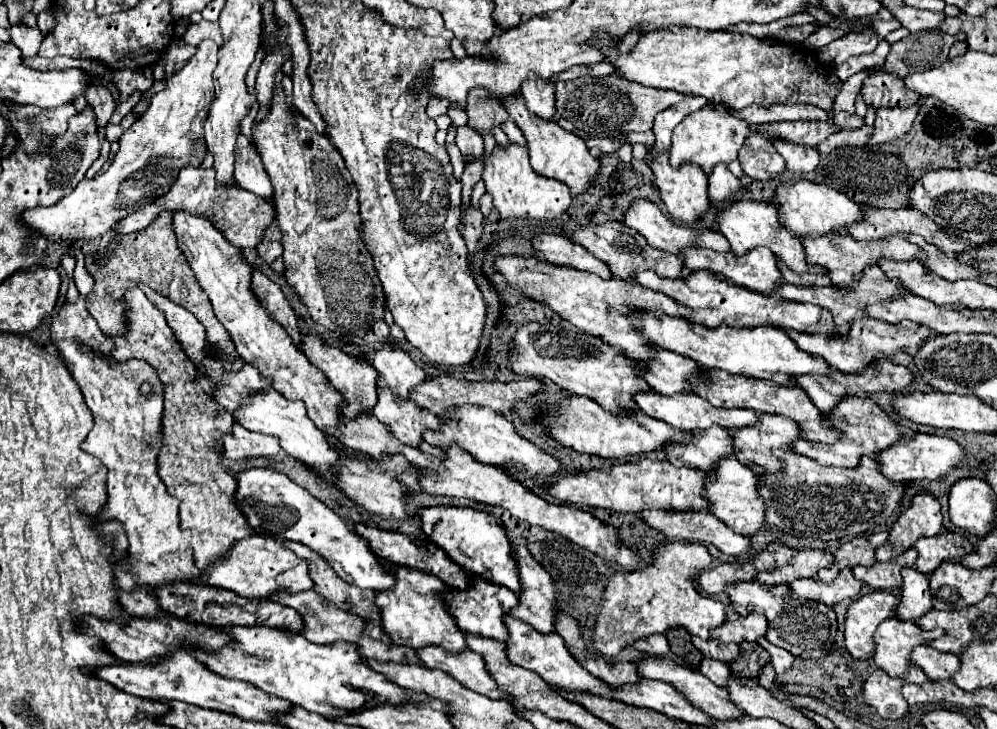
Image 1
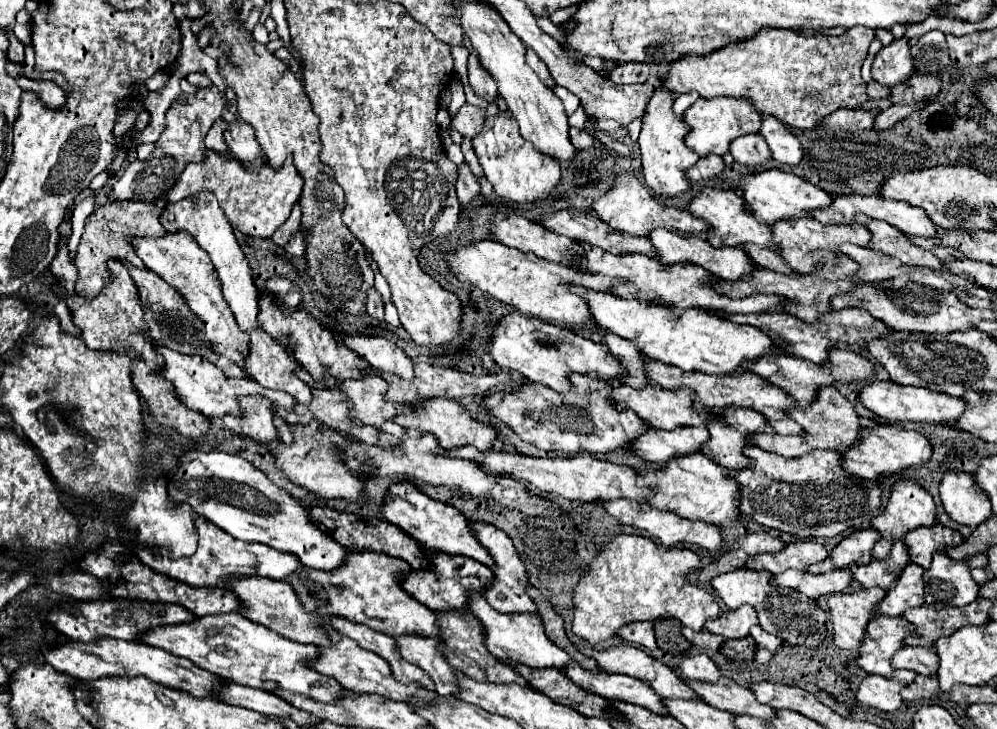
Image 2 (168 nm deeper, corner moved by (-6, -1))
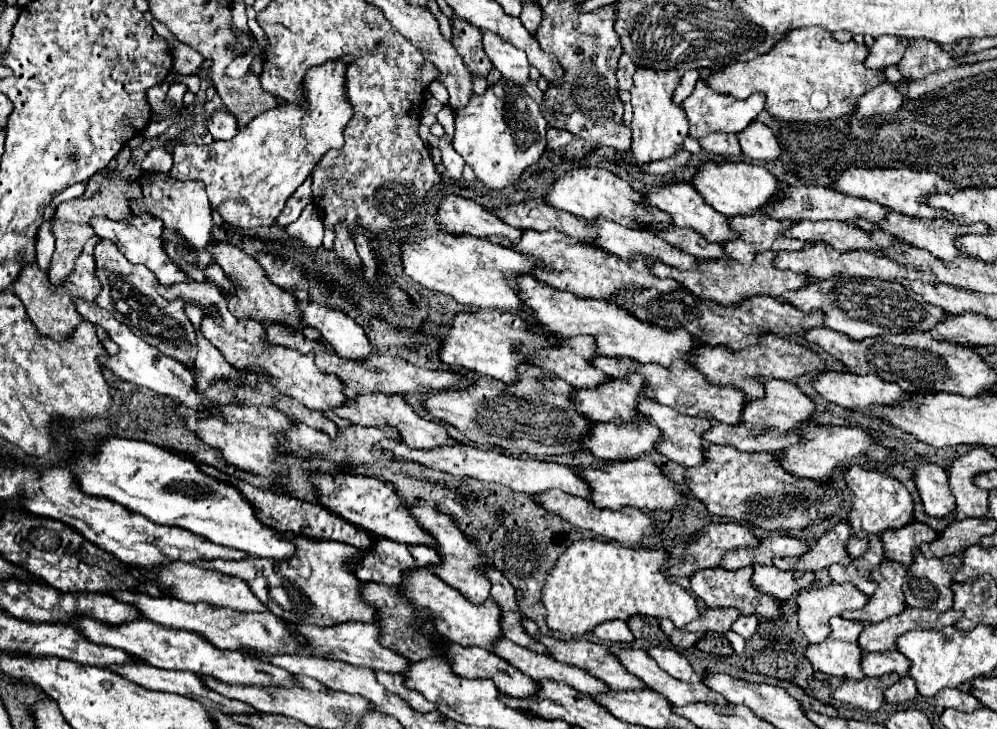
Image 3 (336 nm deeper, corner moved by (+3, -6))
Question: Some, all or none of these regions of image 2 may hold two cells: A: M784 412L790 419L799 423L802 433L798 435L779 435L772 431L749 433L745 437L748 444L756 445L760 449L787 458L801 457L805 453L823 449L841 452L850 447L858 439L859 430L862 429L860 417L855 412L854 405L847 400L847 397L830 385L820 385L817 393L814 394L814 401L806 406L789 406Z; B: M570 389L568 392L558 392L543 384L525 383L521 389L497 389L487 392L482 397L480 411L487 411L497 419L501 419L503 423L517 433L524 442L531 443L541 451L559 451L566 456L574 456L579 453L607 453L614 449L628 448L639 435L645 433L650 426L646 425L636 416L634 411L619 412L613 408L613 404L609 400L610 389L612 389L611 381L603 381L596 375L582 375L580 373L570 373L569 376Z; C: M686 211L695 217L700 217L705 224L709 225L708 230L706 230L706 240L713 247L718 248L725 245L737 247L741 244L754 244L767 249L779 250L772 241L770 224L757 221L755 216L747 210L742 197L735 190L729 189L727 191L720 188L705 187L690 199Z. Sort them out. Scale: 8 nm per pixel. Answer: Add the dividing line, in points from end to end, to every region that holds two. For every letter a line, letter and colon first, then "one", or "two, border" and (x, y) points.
A: one
B: one
C: one

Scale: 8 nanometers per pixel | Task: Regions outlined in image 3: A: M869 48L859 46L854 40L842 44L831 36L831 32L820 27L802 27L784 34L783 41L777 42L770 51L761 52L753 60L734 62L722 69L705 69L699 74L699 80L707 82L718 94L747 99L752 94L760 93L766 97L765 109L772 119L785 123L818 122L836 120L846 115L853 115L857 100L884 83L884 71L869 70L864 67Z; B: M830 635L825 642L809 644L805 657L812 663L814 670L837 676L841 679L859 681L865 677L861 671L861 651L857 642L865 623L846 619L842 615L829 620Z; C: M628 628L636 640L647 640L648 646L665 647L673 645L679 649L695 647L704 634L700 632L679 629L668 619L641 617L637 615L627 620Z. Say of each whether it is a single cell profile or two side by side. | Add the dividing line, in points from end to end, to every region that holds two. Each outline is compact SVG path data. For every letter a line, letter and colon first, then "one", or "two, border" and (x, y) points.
A: one
B: one
C: two, border (659, 619), (659, 627), (671, 644)

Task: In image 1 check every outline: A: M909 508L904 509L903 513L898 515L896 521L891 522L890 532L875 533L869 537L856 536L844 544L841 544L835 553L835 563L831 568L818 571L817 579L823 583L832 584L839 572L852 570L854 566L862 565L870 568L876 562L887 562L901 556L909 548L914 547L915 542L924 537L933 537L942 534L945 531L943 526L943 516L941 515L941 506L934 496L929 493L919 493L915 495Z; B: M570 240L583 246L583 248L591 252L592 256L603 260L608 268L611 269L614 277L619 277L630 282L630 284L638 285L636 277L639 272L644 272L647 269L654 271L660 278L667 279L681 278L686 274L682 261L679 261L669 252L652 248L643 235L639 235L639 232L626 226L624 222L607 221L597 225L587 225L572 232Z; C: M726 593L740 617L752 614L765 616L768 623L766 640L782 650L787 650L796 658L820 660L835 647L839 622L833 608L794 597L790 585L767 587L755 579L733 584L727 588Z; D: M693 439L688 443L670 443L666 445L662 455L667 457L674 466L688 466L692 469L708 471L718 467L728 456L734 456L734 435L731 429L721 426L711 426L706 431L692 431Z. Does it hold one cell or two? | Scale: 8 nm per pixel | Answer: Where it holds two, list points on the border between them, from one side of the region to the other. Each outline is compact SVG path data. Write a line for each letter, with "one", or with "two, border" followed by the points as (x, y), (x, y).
A: two, border (887, 534), (887, 541), (874, 551), (876, 561)
B: one
C: one
D: one

